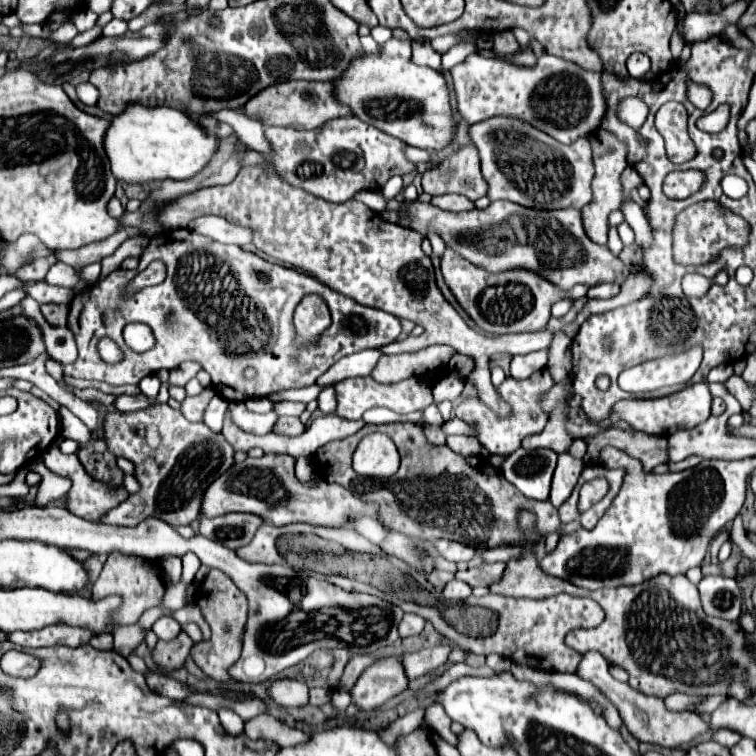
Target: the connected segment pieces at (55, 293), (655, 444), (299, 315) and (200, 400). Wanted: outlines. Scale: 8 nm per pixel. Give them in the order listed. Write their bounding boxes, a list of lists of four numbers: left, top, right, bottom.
[[27,281,73,303],[585,429,667,471],[295,295,331,343],[181,387,215,421]]

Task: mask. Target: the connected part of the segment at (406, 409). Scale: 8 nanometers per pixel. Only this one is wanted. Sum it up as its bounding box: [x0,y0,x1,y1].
[335,372,439,419]

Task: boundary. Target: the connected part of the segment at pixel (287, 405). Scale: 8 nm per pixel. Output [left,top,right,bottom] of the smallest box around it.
[275,401,307,417]

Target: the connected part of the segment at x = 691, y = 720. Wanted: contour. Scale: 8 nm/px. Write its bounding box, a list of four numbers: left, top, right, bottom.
[575,653,709,747]

